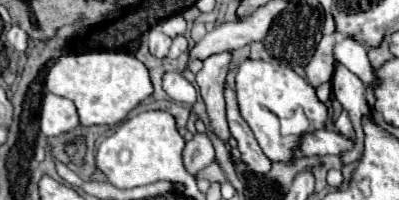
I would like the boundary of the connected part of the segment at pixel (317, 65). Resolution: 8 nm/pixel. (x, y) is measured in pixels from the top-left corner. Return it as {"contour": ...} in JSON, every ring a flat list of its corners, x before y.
{"contour":[[327,16,327,24,333,26,333,30,323,32,323,38,313,54,313,58,309,60,309,64,305,66,305,74,307,74,307,82,311,86,319,86,321,82,329,82,335,70,335,58,333,58,333,46,339,38,339,32,335,32,335,20,331,16]]}

